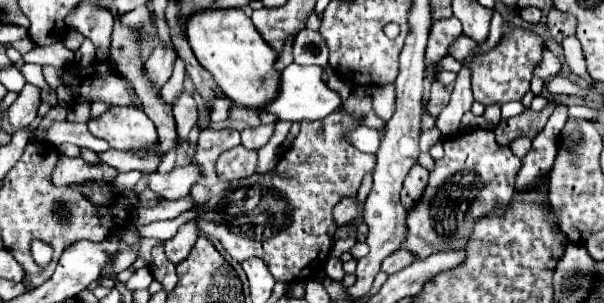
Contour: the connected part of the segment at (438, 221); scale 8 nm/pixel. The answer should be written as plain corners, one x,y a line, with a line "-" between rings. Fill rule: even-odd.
463,131
457,137
449,137
443,141
445,147
445,157
435,161
435,167
429,175
429,183
415,207
407,211
405,227
407,227
407,237
401,243
401,249
413,253
415,259
427,259
429,255
441,253
441,251
459,251
465,247
467,237
475,225
475,221
495,209
505,209
509,199
515,193
515,177
517,169
521,165
521,159
511,153
509,147
503,147
495,141
493,131

